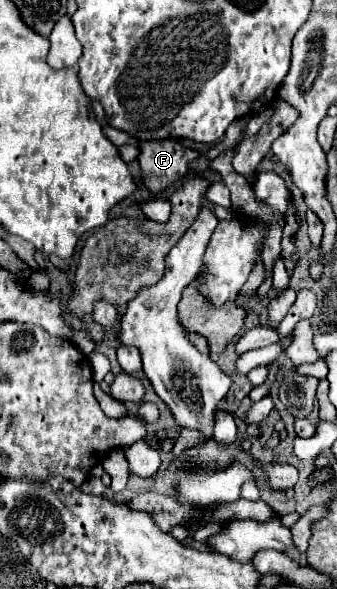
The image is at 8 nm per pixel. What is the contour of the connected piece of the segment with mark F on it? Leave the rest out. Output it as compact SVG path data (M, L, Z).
M177 138L147 140L139 144L139 150L143 180L153 194L163 192L167 186L185 176L189 162L199 158L197 150L183 146Z

